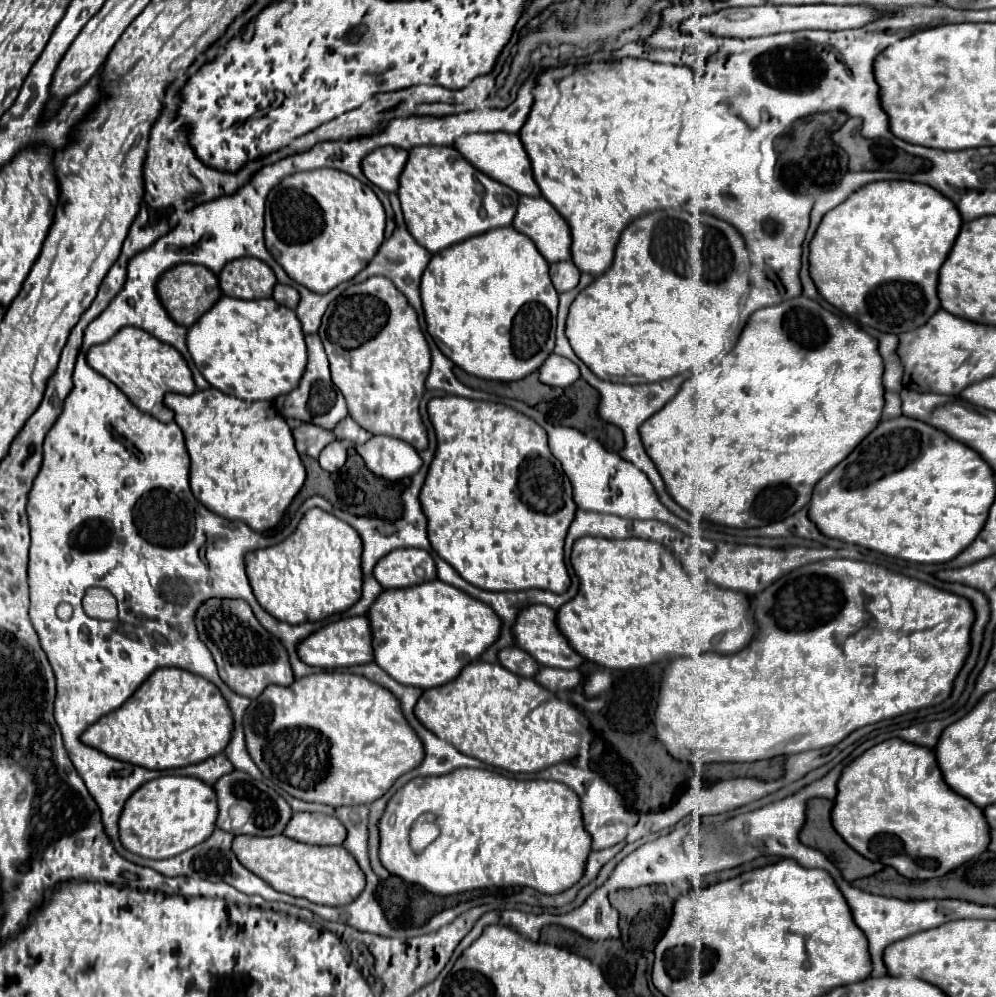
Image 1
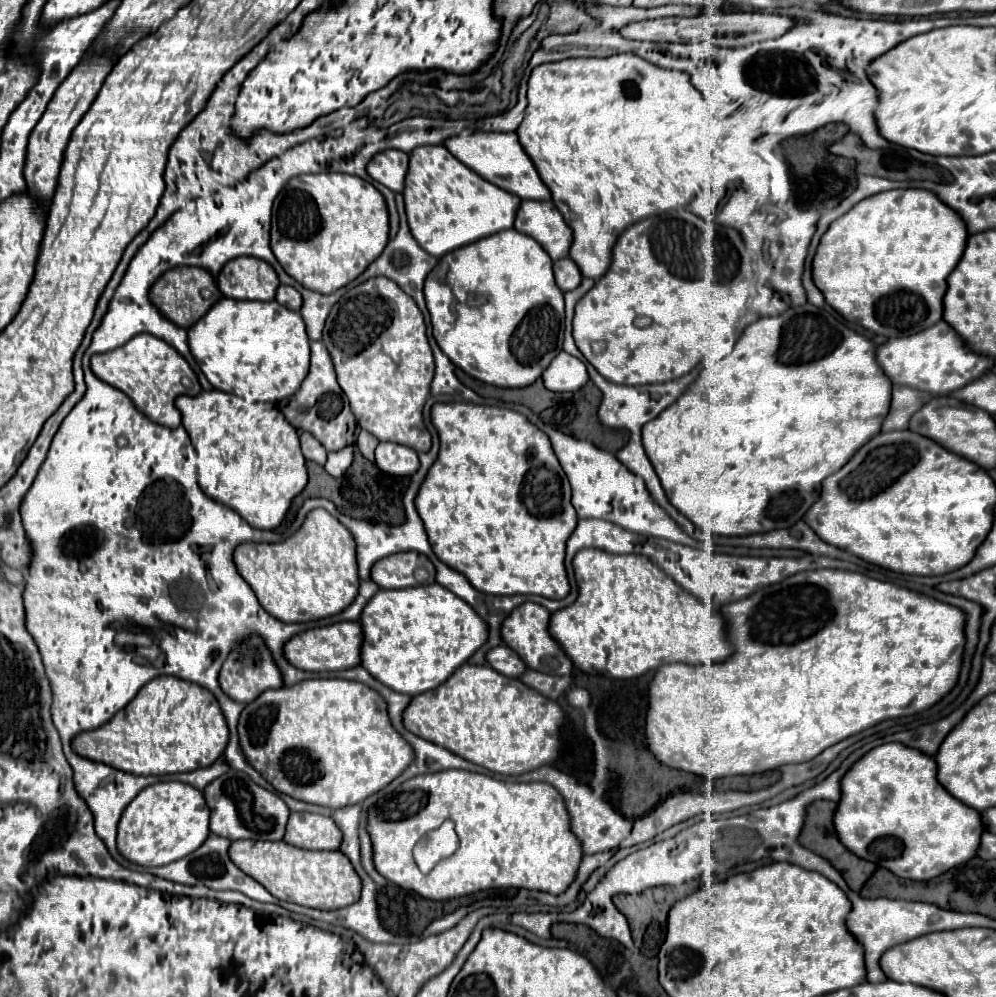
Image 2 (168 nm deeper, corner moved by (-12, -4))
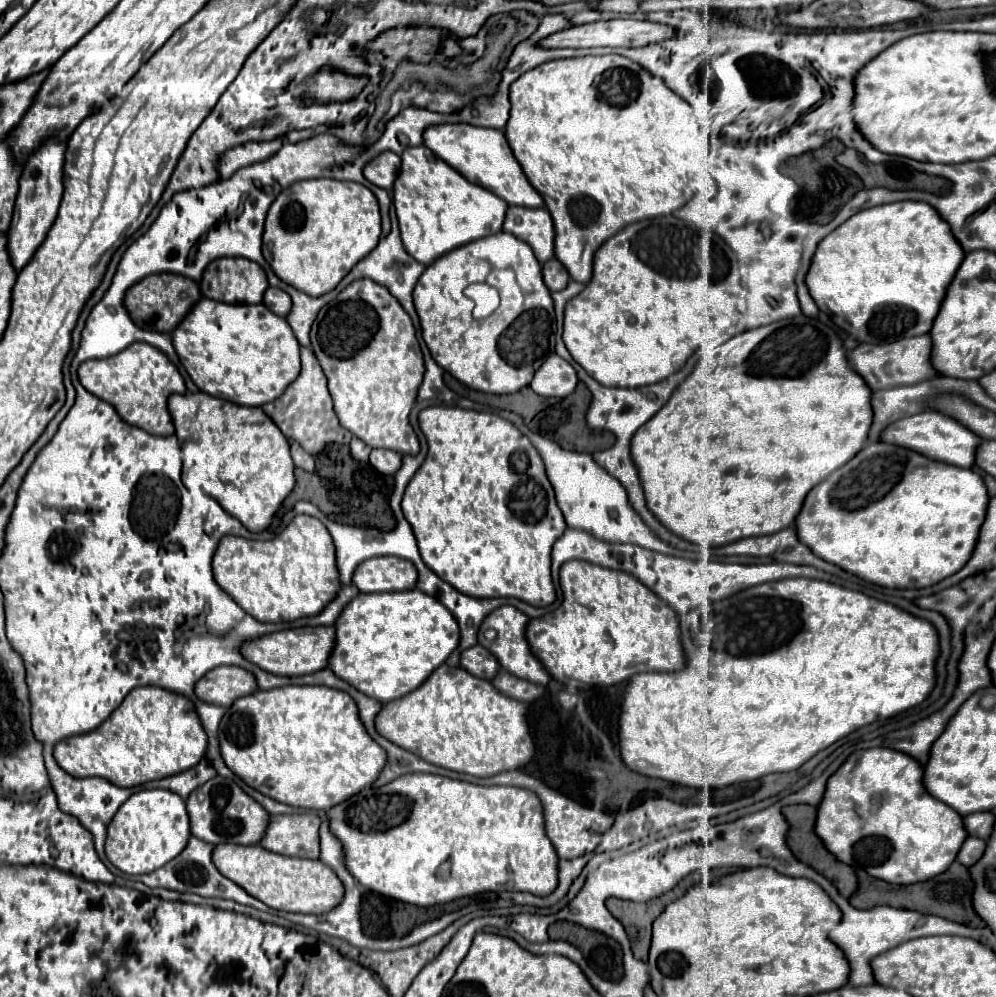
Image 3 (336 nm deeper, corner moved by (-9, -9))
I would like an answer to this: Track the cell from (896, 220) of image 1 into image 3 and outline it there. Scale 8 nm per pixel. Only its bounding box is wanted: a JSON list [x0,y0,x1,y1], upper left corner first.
[807,201,963,343]

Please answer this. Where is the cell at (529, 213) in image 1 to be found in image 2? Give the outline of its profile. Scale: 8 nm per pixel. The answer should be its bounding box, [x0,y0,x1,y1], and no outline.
[514,200,572,260]

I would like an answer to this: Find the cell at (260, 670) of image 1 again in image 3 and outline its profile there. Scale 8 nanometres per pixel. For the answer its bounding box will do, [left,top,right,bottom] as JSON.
[195,667,257,707]

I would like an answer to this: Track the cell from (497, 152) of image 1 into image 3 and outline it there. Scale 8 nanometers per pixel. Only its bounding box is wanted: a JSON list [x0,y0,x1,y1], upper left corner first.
[425,125,545,207]

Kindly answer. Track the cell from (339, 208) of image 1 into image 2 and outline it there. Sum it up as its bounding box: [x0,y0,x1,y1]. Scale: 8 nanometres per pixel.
[270,172,388,294]

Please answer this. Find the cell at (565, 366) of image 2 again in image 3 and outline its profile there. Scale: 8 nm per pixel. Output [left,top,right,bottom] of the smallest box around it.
[531,353,577,397]

